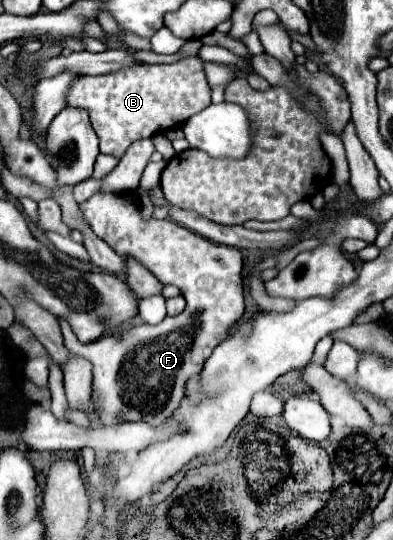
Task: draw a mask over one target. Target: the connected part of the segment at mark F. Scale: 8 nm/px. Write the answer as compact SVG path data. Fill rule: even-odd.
M96 192L88 202L78 204L78 210L82 216L82 222L90 226L90 230L104 238L110 248L122 256L132 258L140 262L144 268L148 268L162 284L178 286L182 296L186 298L186 310L178 316L166 316L160 324L150 326L134 326L124 340L112 340L110 334L100 336L92 342L78 342L70 324L62 318L60 332L64 336L64 346L72 354L80 354L94 366L94 392L100 394L100 400L96 404L100 418L104 424L120 424L120 422L136 422L144 420L152 426L160 424L164 418L168 418L184 398L184 384L188 376L202 370L206 358L212 354L212 348L226 338L230 326L234 326L244 316L244 298L242 298L242 254L236 248L230 246L216 246L214 242L202 238L200 234L190 232L188 228L172 222L172 220L146 220L140 212L138 196L136 192Z

